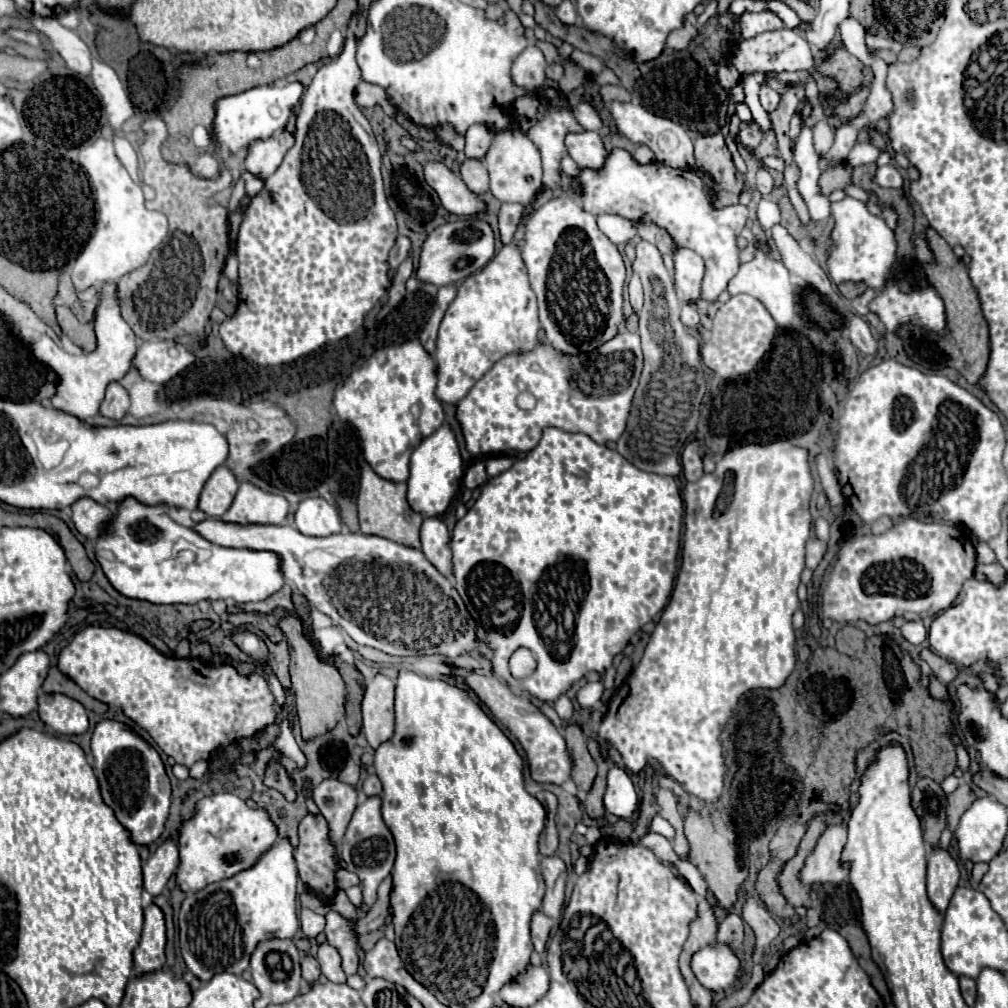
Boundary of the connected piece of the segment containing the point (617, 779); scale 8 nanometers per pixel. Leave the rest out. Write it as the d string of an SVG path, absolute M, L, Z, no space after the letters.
M612 766L608 772L608 790L604 796L604 806L610 814L624 820L630 820L638 812L638 794L634 790L632 778L620 766Z

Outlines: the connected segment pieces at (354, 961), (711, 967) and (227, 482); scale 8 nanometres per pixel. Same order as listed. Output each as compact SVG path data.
M330 910L326 914L326 930L324 930L328 942L338 948L342 956L342 968L350 976L358 968L358 934L354 928L354 922L340 916L338 912Z
M718 942L692 956L692 970L698 982L712 992L724 992L732 988L738 968L740 960L734 950Z
M218 466L202 488L198 508L208 516L220 518L230 508L236 492L238 492L238 486L240 484L236 482L230 468Z

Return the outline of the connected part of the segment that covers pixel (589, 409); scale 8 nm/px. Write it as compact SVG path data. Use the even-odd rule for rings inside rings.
M620 332L616 338L600 346L590 356L582 354L578 358L566 358L564 354L558 354L552 346L538 344L530 354L512 354L510 358L502 358L474 384L470 394L462 402L458 402L456 418L462 424L466 448L474 456L530 452L538 444L542 430L548 426L560 428L564 432L582 432L598 444L616 442L624 432L632 396L640 380L640 372L642 372L642 348L640 336L634 332ZM524 390L536 396L536 408L530 412L524 412L516 406L516 396Z

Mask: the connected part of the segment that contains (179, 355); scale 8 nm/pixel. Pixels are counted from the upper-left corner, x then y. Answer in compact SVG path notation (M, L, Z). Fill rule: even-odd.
M172 340L142 342L134 356L134 368L144 380L164 384L194 362L194 356Z

